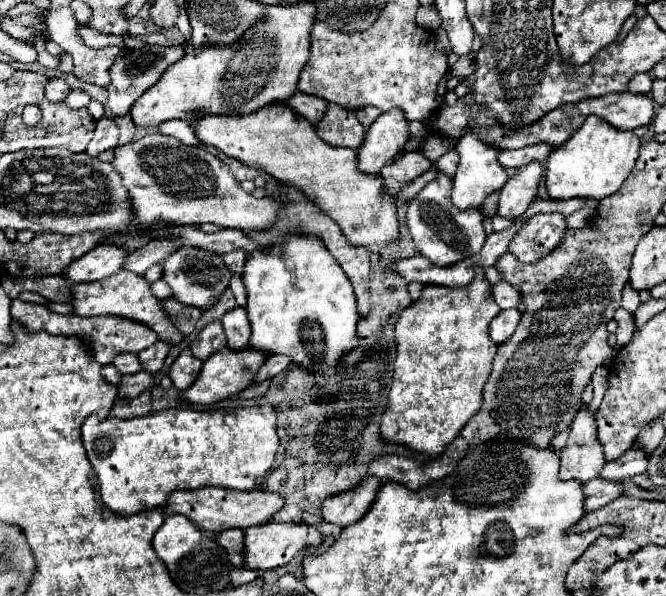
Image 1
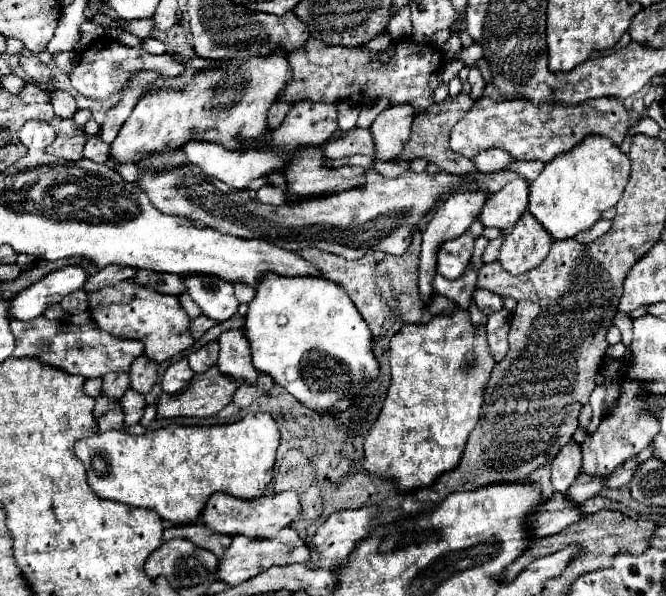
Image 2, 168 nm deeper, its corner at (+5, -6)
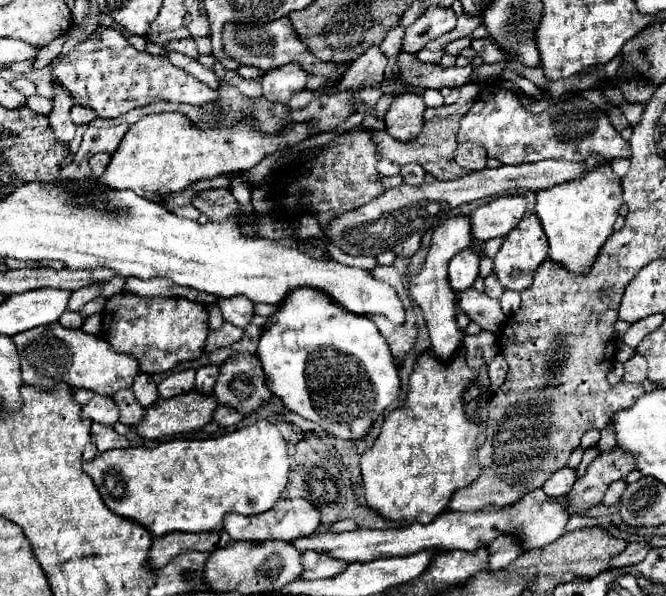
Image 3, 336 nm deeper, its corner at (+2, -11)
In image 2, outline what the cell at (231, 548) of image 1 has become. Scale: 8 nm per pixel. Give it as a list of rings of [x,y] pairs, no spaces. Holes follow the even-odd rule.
[[[190,523],[190,525],[170,525],[164,529],[164,541],[174,539],[174,537],[186,537],[190,539],[194,545],[212,551],[218,559],[224,557],[226,549],[232,543],[230,535],[218,535],[216,531],[210,531],[208,527],[204,527],[202,523]]]

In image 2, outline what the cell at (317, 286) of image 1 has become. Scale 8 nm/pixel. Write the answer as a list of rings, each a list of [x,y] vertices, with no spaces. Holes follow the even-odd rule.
[[[264,273],[260,283],[254,285],[256,295],[248,303],[244,335],[250,341],[252,365],[260,373],[272,375],[272,379],[292,393],[302,405],[314,411],[340,411],[350,405],[356,387],[362,381],[378,377],[378,361],[372,355],[372,335],[366,321],[354,307],[346,289],[324,277],[284,277]]]

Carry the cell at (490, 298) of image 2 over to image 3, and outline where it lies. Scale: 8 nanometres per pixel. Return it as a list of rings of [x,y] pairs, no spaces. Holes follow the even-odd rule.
[[[475,288],[463,290],[457,294],[457,306],[483,330],[499,334],[501,324],[505,322],[505,314],[501,310],[499,300],[489,298],[485,292],[477,292]]]

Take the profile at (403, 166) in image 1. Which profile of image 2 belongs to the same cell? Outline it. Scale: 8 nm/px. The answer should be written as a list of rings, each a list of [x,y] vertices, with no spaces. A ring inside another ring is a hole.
[[[194,163],[166,167],[160,171],[140,169],[140,179],[136,181],[136,187],[148,195],[150,203],[166,215],[186,217],[204,227],[242,239],[264,239],[290,251],[316,247],[346,259],[362,257],[366,251],[402,255],[410,245],[410,233],[420,217],[424,217],[442,193],[458,185],[460,177],[444,171],[436,175],[406,171],[400,177],[388,179],[376,169],[368,169],[364,187],[330,197],[304,199],[298,203],[264,205],[250,199],[246,189],[232,189],[220,179],[206,175]]]

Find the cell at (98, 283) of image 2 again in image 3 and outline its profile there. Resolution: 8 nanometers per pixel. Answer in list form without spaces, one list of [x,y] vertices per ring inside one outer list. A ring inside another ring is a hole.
[[[89,284],[89,286],[85,286],[85,288],[75,290],[73,296],[69,298],[67,310],[71,310],[71,312],[79,312],[89,300],[93,300],[93,298],[97,298],[97,296],[101,294],[101,286],[103,286],[103,284]]]

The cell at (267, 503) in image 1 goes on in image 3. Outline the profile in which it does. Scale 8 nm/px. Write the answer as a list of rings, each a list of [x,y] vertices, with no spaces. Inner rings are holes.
[[[305,498],[295,500],[277,500],[277,504],[263,514],[257,516],[241,516],[241,514],[229,514],[225,516],[225,532],[231,536],[231,540],[295,540],[301,536],[313,534],[321,524],[319,510]]]

